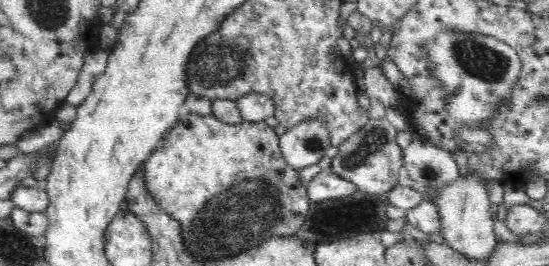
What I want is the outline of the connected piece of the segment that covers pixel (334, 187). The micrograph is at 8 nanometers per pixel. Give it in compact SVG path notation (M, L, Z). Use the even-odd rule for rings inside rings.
M320 171L307 186L307 195L310 202L318 203L324 199L336 199L354 195L357 188L346 179L339 177L334 172Z

